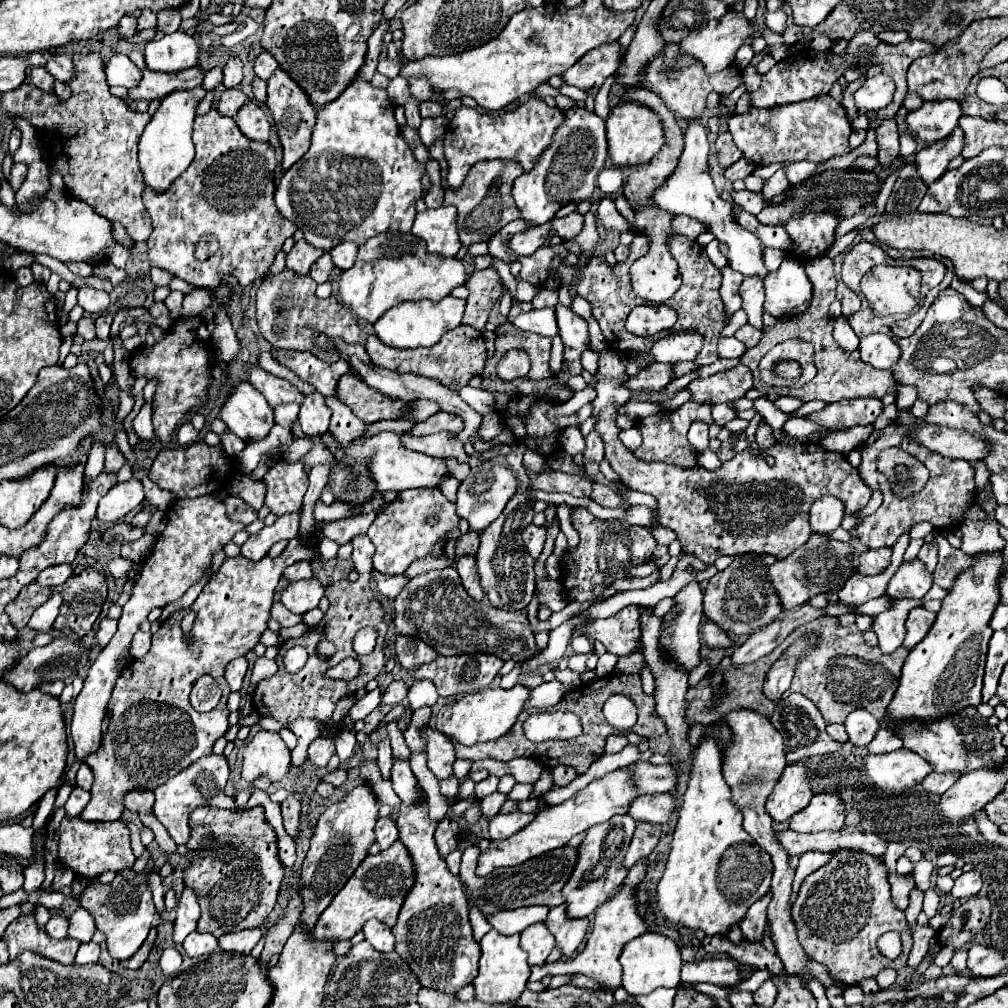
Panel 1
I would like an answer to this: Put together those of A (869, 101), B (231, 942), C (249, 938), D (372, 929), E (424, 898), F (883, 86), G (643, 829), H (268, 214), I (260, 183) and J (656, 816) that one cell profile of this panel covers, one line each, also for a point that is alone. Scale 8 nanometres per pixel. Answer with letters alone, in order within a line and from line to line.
A F
B C
D
E
G
H I
J

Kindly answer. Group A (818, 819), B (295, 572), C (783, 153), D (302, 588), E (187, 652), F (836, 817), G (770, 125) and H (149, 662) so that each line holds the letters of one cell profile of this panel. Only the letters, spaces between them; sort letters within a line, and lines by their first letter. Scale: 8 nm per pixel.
A F
B
C G
D
E H

